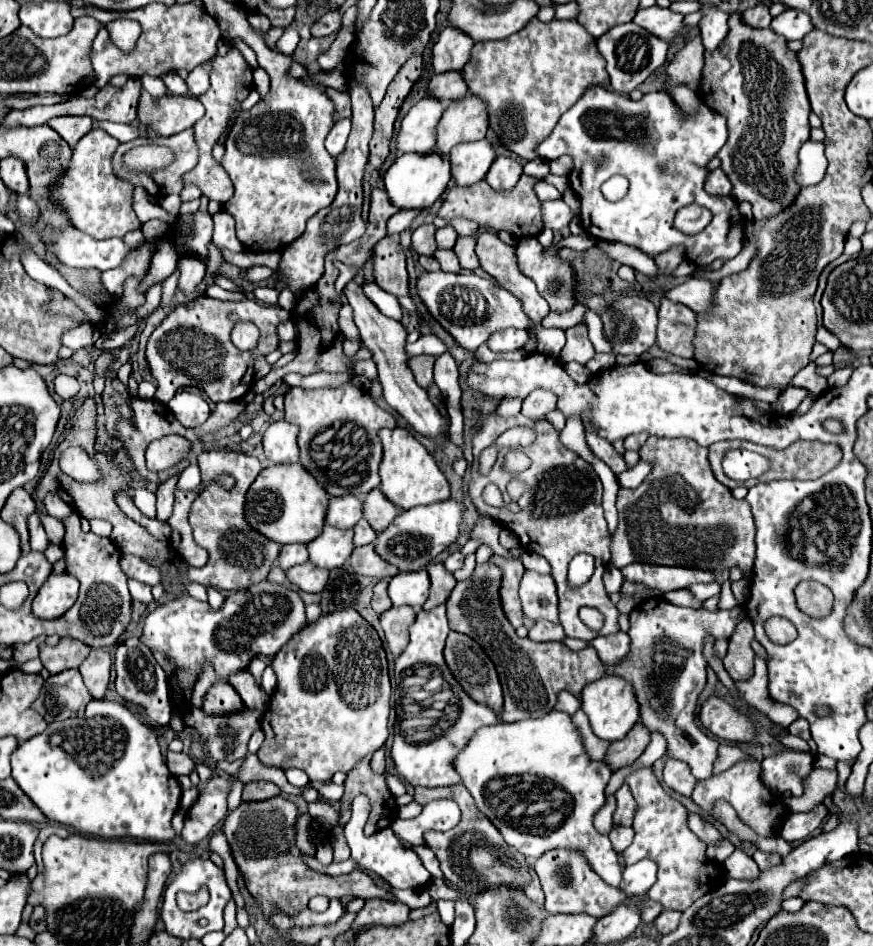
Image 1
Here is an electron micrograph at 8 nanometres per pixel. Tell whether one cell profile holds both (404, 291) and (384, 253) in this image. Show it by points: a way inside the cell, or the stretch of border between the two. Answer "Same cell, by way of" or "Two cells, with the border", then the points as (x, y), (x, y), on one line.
Same cell, by way of (394, 259), (394, 249)

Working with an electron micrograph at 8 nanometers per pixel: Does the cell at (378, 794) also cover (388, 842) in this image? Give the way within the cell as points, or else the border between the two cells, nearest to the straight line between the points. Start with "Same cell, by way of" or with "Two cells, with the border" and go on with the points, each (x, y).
Two cells, with the border (367, 835), (370, 836), (374, 833), (380, 832), (381, 830), (390, 829)

